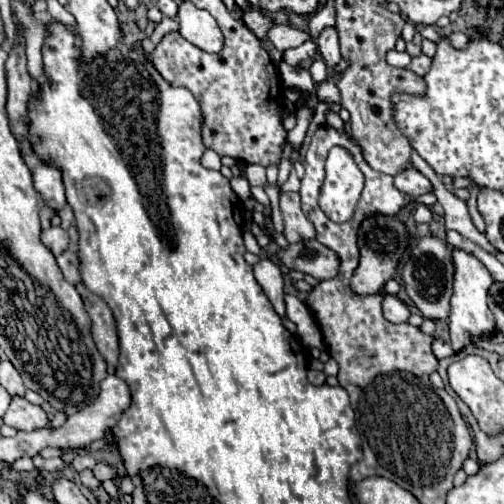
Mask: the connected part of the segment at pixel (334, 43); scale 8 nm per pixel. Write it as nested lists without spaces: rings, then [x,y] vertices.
[[[325,29],[321,33],[321,37],[317,39],[317,45],[319,45],[319,55],[325,59],[325,65],[327,65],[327,77],[329,79],[339,79],[341,75],[335,73],[335,67],[341,61],[337,31],[335,29]]]

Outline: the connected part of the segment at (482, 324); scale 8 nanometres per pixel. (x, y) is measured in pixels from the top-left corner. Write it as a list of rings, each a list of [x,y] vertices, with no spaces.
[[[453,249],[453,263],[455,263],[455,285],[451,297],[449,331],[451,331],[451,347],[455,353],[459,353],[463,347],[473,343],[473,339],[491,339],[497,333],[497,325],[493,313],[487,307],[487,291],[493,283],[491,273],[479,259],[471,257],[461,249]]]

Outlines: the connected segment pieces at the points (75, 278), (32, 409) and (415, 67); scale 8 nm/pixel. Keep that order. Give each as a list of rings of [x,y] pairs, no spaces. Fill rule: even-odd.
[[[67,249],[65,253],[61,253],[57,257],[57,265],[59,265],[59,269],[63,271],[63,275],[65,275],[65,279],[69,283],[77,285],[81,281],[81,277],[79,277],[79,255],[77,255],[77,251]]]
[[[15,397],[11,401],[11,407],[5,413],[3,421],[5,421],[5,425],[11,425],[19,431],[37,431],[37,429],[47,427],[47,423],[49,423],[45,411],[39,405],[29,403],[23,397]]]
[[[417,55],[417,57],[411,57],[411,63],[405,69],[423,77],[429,71],[429,67],[431,67],[431,59],[427,55]]]

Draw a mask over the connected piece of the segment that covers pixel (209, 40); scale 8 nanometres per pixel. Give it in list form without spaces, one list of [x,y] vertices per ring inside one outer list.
[[[183,1],[179,5],[177,21],[181,27],[179,33],[199,49],[207,53],[219,53],[223,49],[221,29],[209,11],[197,9],[193,3]]]

